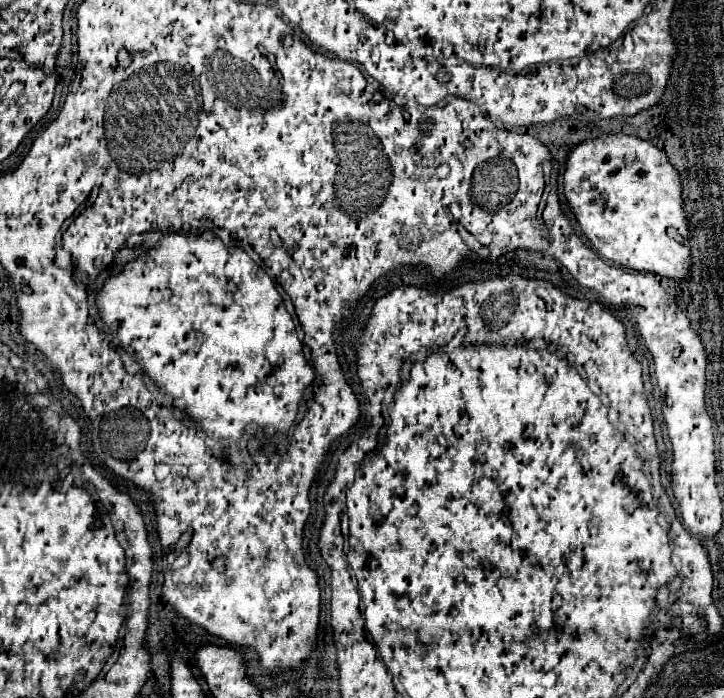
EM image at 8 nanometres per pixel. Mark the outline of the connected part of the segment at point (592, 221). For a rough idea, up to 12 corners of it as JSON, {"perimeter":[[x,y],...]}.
{"perimeter":[[655,145],[571,147],[563,195],[605,259],[685,279],[679,173]]}

